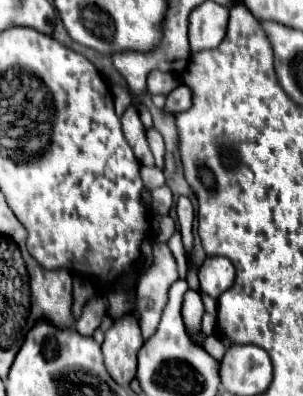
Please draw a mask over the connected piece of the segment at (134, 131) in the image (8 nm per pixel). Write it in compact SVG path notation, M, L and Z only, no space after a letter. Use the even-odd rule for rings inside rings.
M130 106L124 116L122 116L122 132L124 132L124 138L126 142L130 144L132 152L136 154L136 158L146 164L146 166L152 166L154 164L154 158L152 158L152 152L148 148L148 140L146 140L146 128L142 126L140 118L138 118L138 112L134 106Z

